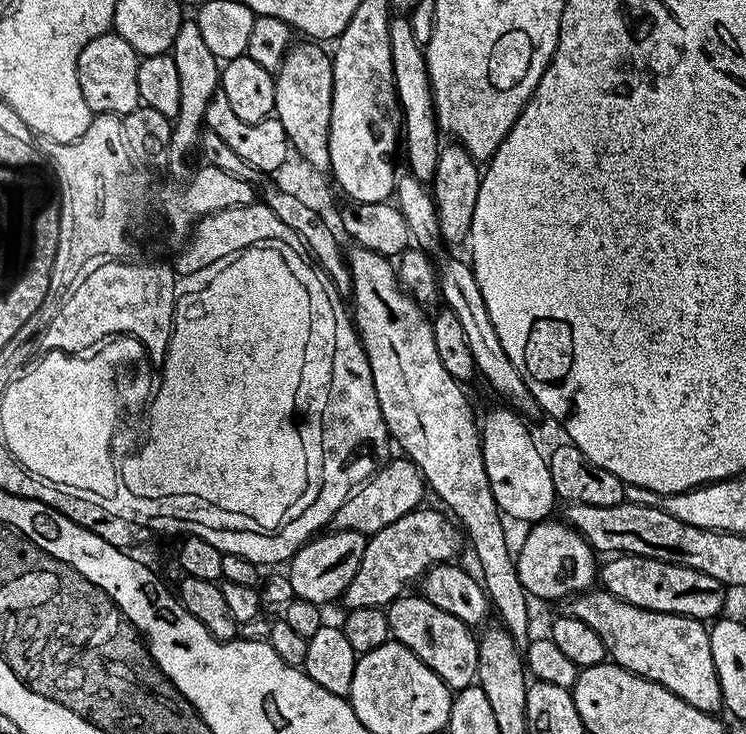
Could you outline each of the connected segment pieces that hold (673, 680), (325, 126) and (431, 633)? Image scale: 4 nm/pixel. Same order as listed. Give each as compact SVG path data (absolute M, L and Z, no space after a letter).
M589 590L563 601L562 612L586 622L602 638L611 663L657 681L695 709L714 714L723 707L721 684L710 654L708 628L703 621L639 608L603 590Z
M316 42L293 43L284 53L280 68L274 73L274 116L286 130L291 151L301 156L310 167L324 174L330 169L330 114L332 113L332 91L334 74L332 58Z
M402 594L387 605L391 639L409 648L423 664L430 666L430 670L434 670L434 674L438 674L448 688L459 690L473 687L477 683L480 653L477 633L454 615L434 606L424 595L408 595Z

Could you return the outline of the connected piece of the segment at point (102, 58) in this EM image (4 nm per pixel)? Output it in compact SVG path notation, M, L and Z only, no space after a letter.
M114 30L86 42L82 54L78 54L78 82L82 86L82 98L94 114L123 118L130 110L141 107L138 94L138 66L141 57Z

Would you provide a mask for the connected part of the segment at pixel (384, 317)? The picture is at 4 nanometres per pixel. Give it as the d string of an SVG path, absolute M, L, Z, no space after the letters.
M359 246L352 249L348 256L348 265L352 275L350 300L351 303L356 303L354 325L356 335L360 337L360 345L370 362L374 390L378 394L378 406L382 410L389 437L394 441L395 447L397 444L404 451L401 453L416 465L431 495L433 492L445 504L443 507L455 517L459 527L466 533L467 543L468 540L472 543L472 552L480 563L479 575L482 577L489 601L494 605L495 611L496 608L500 611L499 623L504 631L512 636L517 648L523 650L528 646L528 627L532 624L532 616L528 613L530 597L518 578L513 549L508 549L508 536L504 533L505 521L494 500L494 494L491 493L486 466L483 464L481 425L478 423L477 414L475 416L472 413L472 404L464 393L465 385L451 377L446 367L442 366L434 344L434 330L429 313L424 313L427 311L416 303L413 296L402 290L397 265L389 257L372 249Z

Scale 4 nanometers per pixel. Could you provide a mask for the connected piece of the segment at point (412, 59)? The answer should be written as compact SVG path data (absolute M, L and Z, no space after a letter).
M396 14L388 21L390 30L390 58L394 66L394 82L396 83L396 99L400 102L402 113L402 152L408 155L407 171L417 176L419 180L431 181L434 170L438 166L438 154L442 147L442 133L439 124L436 122L436 103L432 97L432 83L428 77L428 63L424 57L425 49L414 38L412 21L407 15Z

